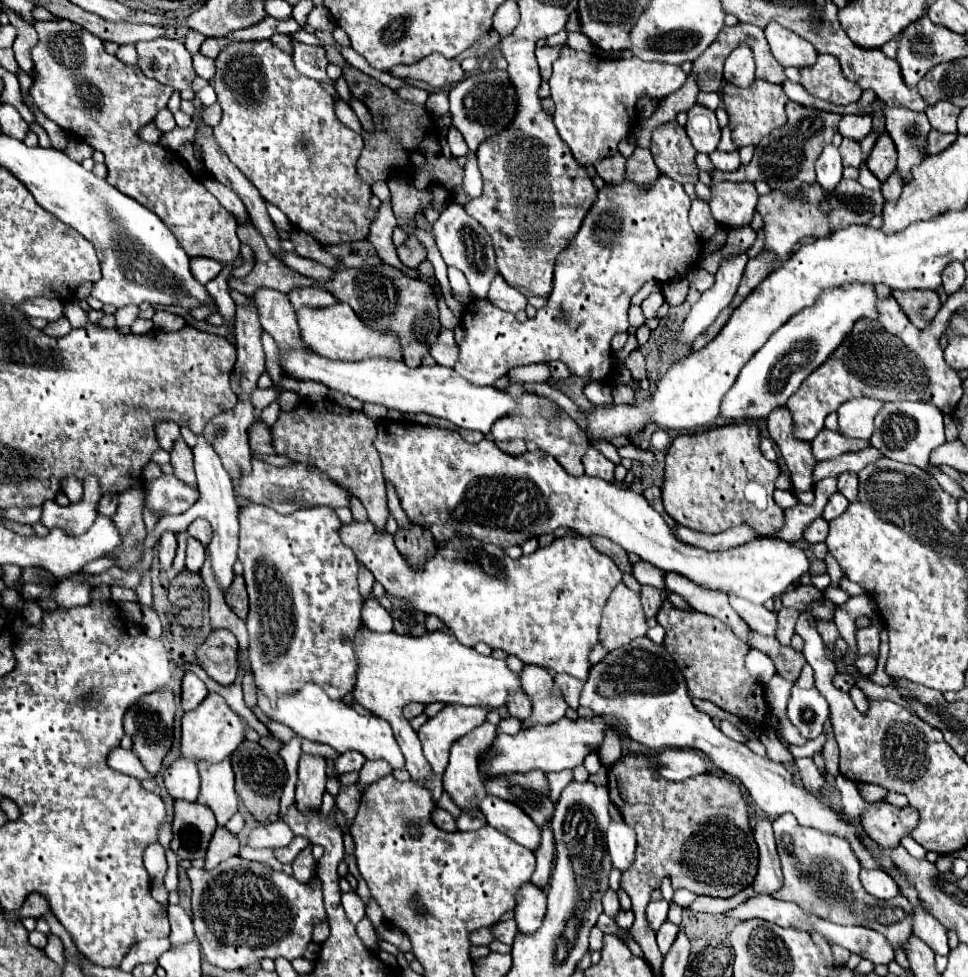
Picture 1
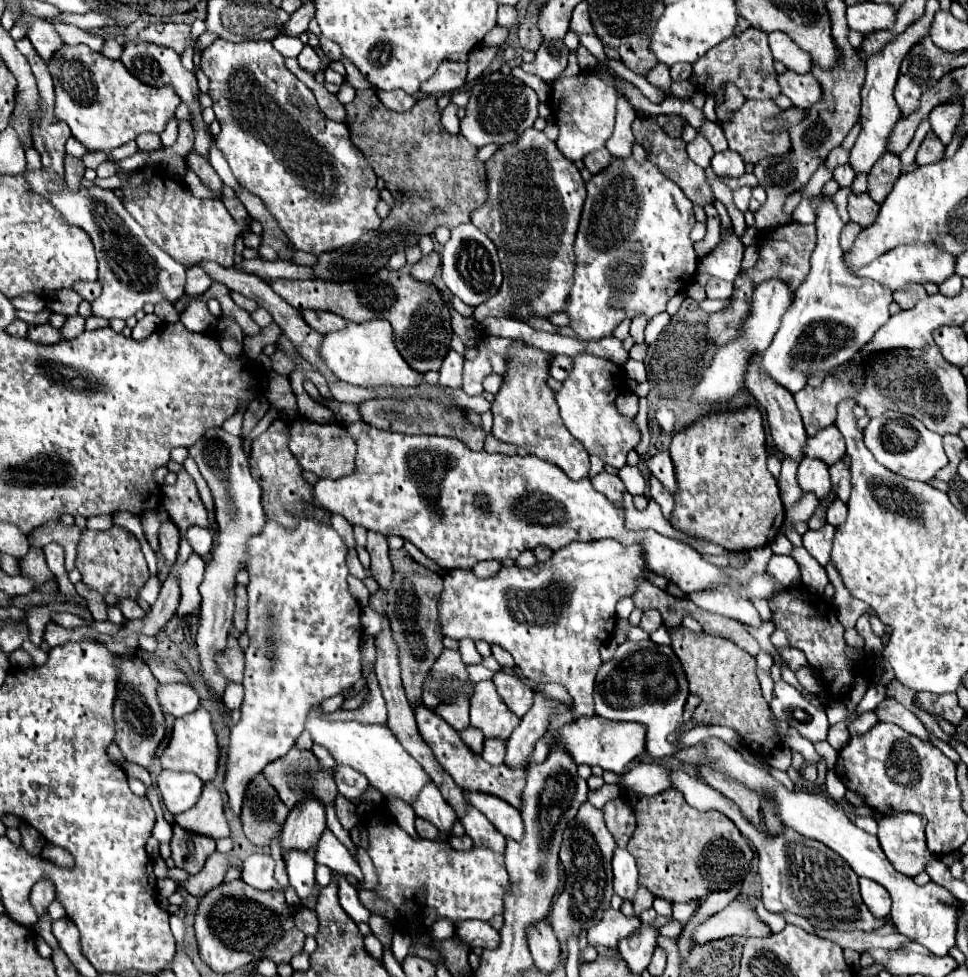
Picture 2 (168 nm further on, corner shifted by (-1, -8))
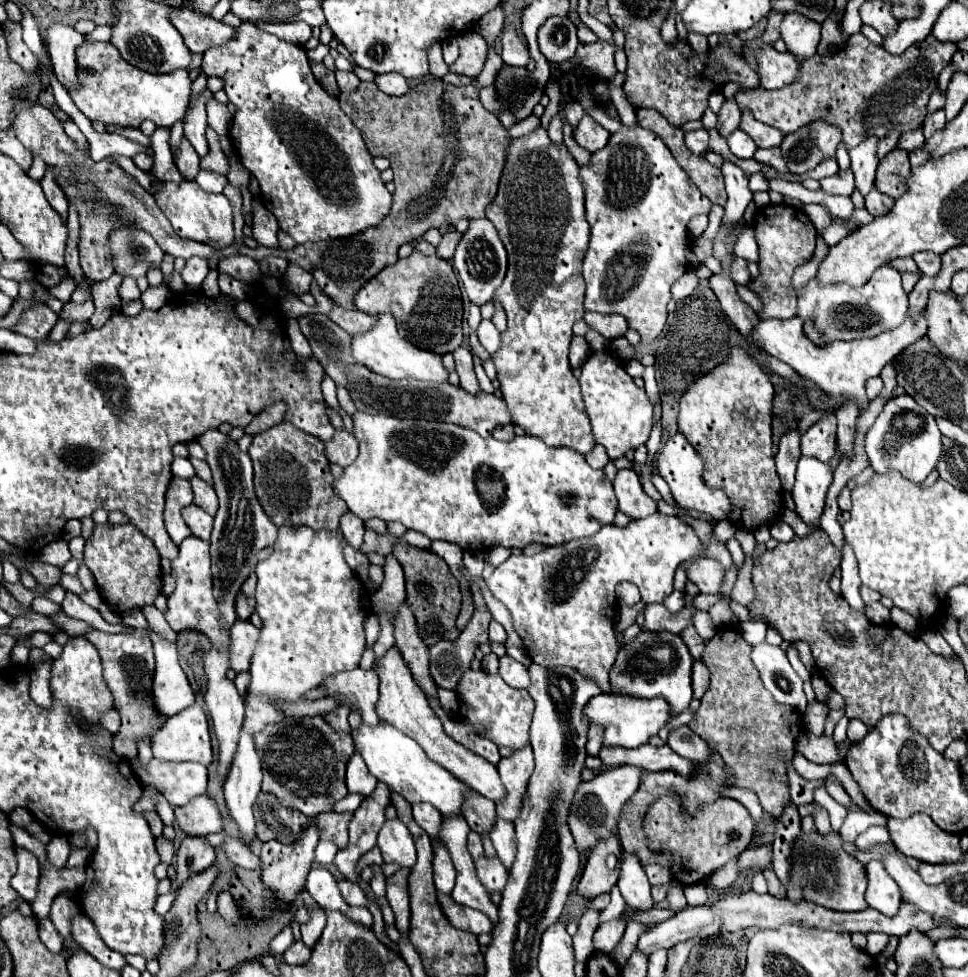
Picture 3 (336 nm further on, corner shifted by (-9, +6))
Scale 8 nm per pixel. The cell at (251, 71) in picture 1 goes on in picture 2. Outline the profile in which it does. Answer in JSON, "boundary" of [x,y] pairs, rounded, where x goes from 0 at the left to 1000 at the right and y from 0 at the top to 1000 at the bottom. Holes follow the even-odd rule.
{"boundary":[[[222,41],[208,53],[206,68],[218,82],[216,98],[228,127],[228,135],[222,139],[224,151],[230,156],[247,188],[274,207],[276,215],[284,221],[307,256],[325,262],[344,258],[352,252],[367,250],[377,237],[387,235],[394,229],[394,223],[387,217],[392,207],[387,176],[363,145],[358,129],[340,123],[330,113],[323,94],[294,70],[292,57],[278,41],[249,45]]]}

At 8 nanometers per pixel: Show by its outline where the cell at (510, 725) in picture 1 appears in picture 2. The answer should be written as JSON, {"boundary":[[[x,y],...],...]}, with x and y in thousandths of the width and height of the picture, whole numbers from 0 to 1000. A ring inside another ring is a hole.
{"boundary":[[[503,755],[499,762],[499,776],[503,776],[507,782],[518,782],[522,778],[522,757]]]}

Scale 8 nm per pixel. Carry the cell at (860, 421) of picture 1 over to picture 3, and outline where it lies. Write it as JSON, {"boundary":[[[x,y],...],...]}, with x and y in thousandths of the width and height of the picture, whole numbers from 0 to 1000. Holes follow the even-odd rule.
{"boundary":[[[854,426],[842,432],[830,446],[827,446],[827,467],[838,467],[848,473],[856,473],[863,465],[863,426]]]}

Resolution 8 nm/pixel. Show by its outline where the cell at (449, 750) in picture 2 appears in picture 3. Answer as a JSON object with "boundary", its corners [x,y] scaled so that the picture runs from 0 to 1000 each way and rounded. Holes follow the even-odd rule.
{"boundary":[[[420,616],[412,620],[412,626],[408,631],[408,661],[414,665],[416,673],[420,676],[429,698],[435,702],[439,710],[451,712],[451,702],[447,694],[443,692],[443,663],[433,653],[429,631],[423,624]]]}

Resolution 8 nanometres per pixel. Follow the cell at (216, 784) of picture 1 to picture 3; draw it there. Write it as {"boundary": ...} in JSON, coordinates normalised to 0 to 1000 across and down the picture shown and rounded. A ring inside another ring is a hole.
{"boundary":[[[204,815],[195,823],[181,827],[181,841],[193,856],[228,852],[228,833],[216,815]]]}

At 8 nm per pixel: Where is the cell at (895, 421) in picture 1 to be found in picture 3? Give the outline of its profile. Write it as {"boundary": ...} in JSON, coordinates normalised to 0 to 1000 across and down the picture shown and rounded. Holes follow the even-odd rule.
{"boundary":[[[939,403],[920,407],[894,446],[894,463],[898,469],[898,477],[906,485],[927,481],[933,489],[945,495],[951,495],[966,479],[972,467],[972,459],[972,442],[966,434],[966,428],[956,418],[951,418]]]}

